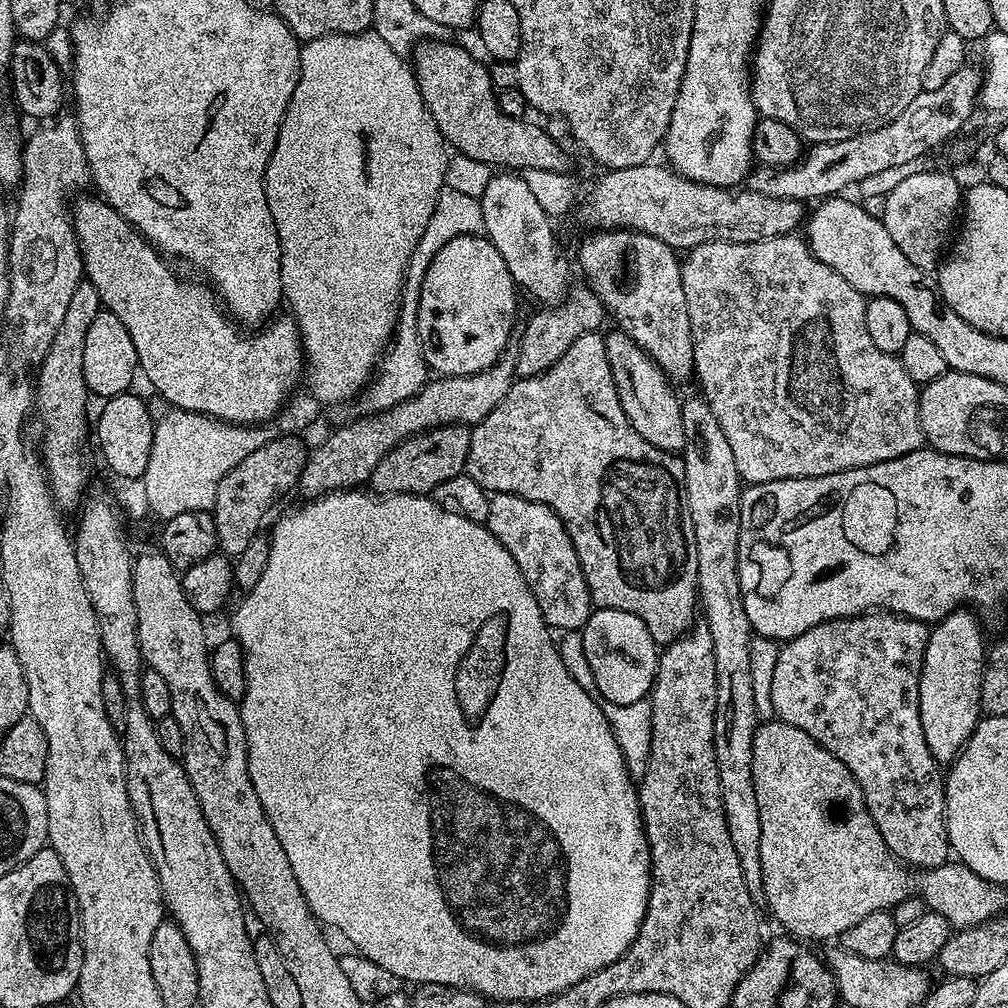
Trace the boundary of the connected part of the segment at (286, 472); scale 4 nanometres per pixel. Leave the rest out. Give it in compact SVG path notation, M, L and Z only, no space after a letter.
M284 434L258 446L254 454L242 458L242 462L238 462L238 466L234 466L234 470L230 470L222 482L218 482L218 498L214 498L210 511L218 530L216 547L223 555L235 558L242 554L242 550L246 550L246 546L261 535L260 523L271 510L272 503L299 485L306 459L306 447L300 439L296 434Z

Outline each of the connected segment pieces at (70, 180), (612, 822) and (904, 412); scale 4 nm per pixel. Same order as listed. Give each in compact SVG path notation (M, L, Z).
M60 114L39 126L29 140L27 137L23 141L24 178L8 234L6 315L16 327L17 350L32 366L39 365L50 350L70 298L85 279L80 243L72 229L68 191L89 187L92 179L75 115Z
M337 490L327 496L309 499L305 504L308 504L305 508L296 508L293 512L286 513L273 526L272 532L270 531L266 570L262 570L258 586L251 588L243 597L244 601L237 606L236 613L232 616L231 635L242 646L246 666L246 694L239 701L238 707L248 739L250 782L258 794L258 802L262 802L262 810L272 823L274 834L278 834L278 842L282 842L282 850L286 850L286 858L290 858L290 870L294 870L294 878L298 878L298 886L310 910L321 925L329 929L337 928L356 947L353 949L359 955L382 966L382 970L390 970L390 974L397 976L401 982L408 983L409 980L412 986L441 984L451 988L465 988L483 996L488 1002L545 1000L562 994L562 990L570 990L570 986L582 982L582 978L610 966L615 960L621 960L642 926L643 916L648 909L648 891L652 885L648 839L640 817L640 794L628 773L622 750L618 750L618 742L614 738L601 701L592 692L582 690L582 686L578 686L578 682L570 678L570 670L566 670L564 665L565 657L560 656L555 642L552 641L553 629L542 618L542 610L530 586L526 586L526 578L522 578L522 570L518 570L518 562L514 562L510 550L506 550L506 546L498 542L498 538L487 526L442 510L442 506L438 506L428 496L375 496L368 490Z
M793 234L766 238L754 242L726 242L715 240L698 245L683 257L680 265L682 290L686 290L686 310L690 310L690 330L694 342L694 373L700 379L699 391L707 400L726 442L730 442L730 451L738 466L738 474L745 485L765 484L775 480L797 480L803 476L825 476L835 472L845 472L851 468L865 468L883 460L893 460L925 447L924 431L920 421L920 388L902 370L899 355L891 356L870 339L866 331L866 298L838 270L830 270L812 252L812 248L803 235Z

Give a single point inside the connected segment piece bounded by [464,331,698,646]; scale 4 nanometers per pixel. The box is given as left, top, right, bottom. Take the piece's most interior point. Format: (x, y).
(561, 438)

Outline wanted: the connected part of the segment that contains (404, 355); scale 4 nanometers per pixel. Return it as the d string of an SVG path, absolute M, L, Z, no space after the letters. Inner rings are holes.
M450 187L438 194L438 202L434 202L434 214L430 214L430 223L426 226L422 238L418 238L418 246L414 246L414 254L410 254L404 275L404 290L400 297L399 318L396 332L389 343L388 351L381 359L380 369L358 398L361 413L379 414L393 408L421 391L430 378L430 369L422 354L421 340L417 328L418 302L421 301L422 282L426 278L426 270L430 270L430 262L434 262L434 254L446 246L446 242L454 242L459 236L478 236L484 231L482 222L482 206L477 197L462 194Z

